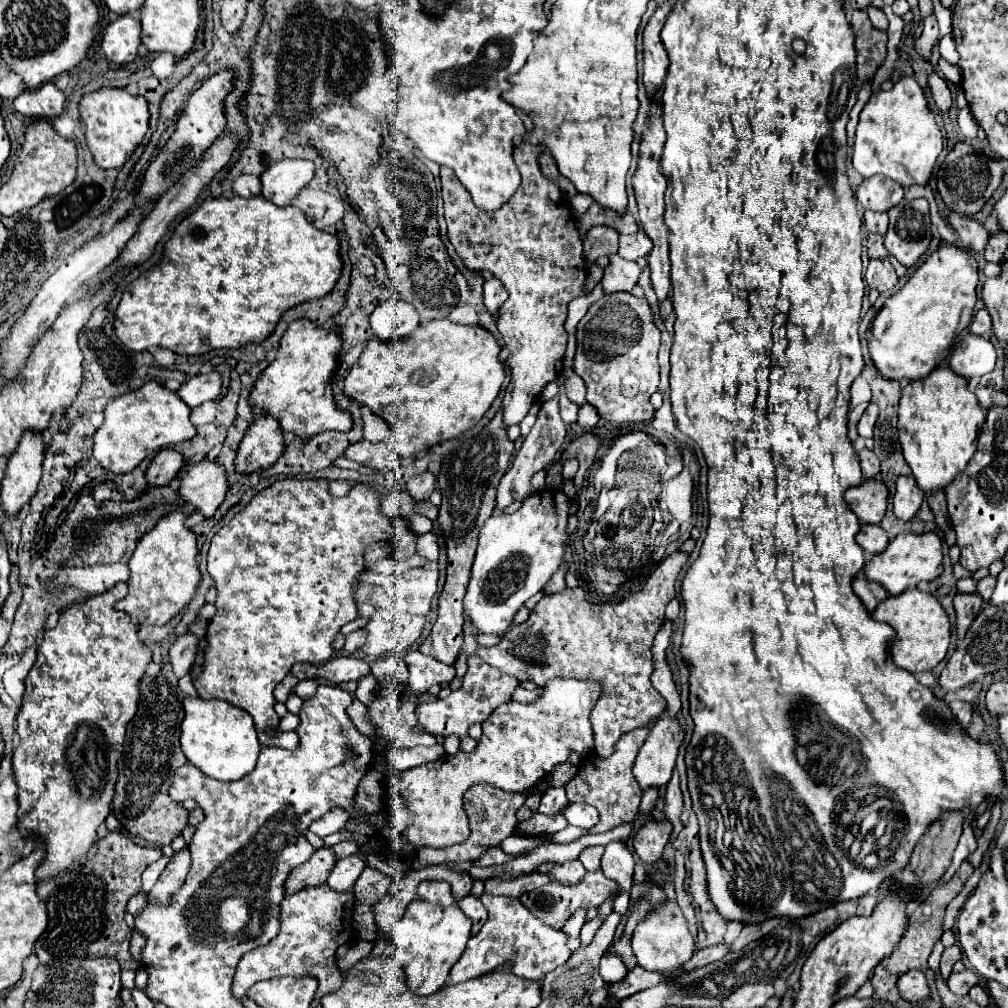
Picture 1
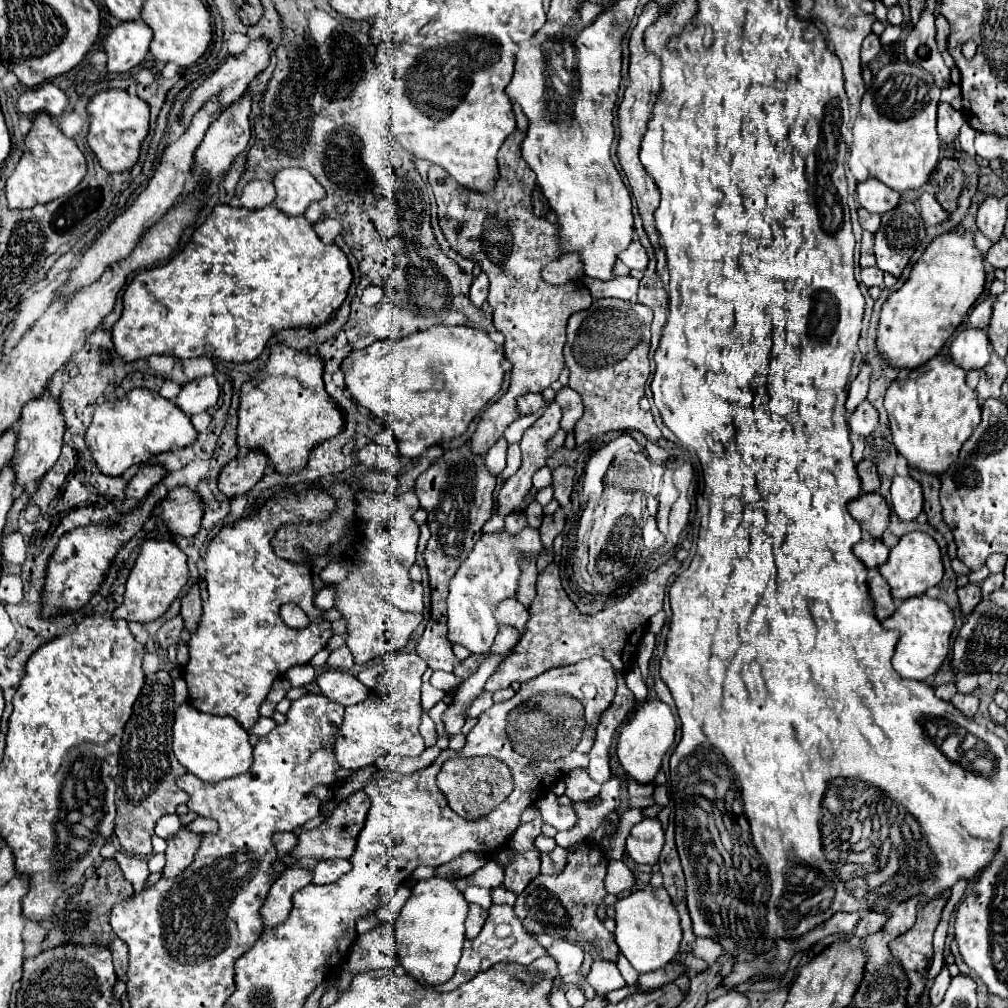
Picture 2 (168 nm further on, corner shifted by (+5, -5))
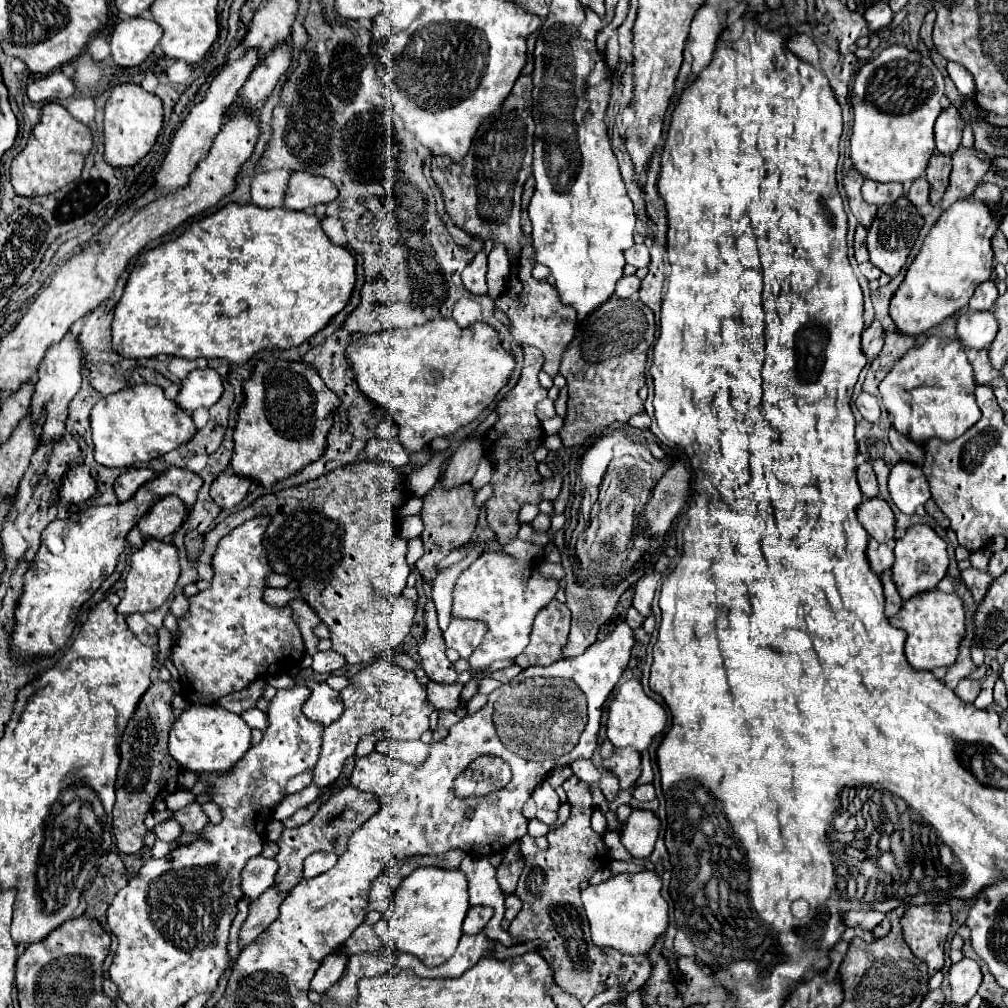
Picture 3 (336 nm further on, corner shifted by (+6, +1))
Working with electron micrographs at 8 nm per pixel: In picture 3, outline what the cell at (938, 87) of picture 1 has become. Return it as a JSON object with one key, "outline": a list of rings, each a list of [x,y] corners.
{"outline":[[[949,106],[941,112],[935,124],[935,142],[937,152],[945,156],[953,156],[961,144],[961,132],[965,128],[965,122],[955,106]]]}

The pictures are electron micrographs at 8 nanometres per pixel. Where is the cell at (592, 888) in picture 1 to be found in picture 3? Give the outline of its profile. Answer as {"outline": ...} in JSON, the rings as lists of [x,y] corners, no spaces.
{"outline":[[[571,776],[563,782],[563,790],[567,794],[567,804],[571,806],[571,816],[559,830],[547,834],[549,848],[545,852],[523,858],[525,868],[515,890],[523,908],[511,922],[509,934],[517,944],[539,940],[541,946],[537,952],[547,960],[547,964],[551,964],[557,986],[587,1006],[593,996],[615,984],[621,984],[623,992],[643,988],[651,974],[651,964],[647,962],[647,956],[625,956],[613,948],[597,948],[593,944],[581,904],[581,886],[601,868],[607,848],[603,836],[591,830],[589,820],[595,806],[587,786],[577,776]]]}

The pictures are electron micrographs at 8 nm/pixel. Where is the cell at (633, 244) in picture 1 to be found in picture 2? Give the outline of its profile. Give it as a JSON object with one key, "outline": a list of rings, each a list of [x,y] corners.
{"outline":[[[634,240],[626,250],[622,250],[622,252],[618,254],[618,258],[620,258],[628,268],[644,270],[646,264],[648,264],[648,256],[646,256],[646,250],[644,250],[644,246],[640,244],[640,240]]]}

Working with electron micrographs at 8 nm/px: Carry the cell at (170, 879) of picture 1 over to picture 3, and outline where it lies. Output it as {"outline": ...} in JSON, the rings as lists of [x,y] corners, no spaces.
{"outline":[[[191,802],[189,806],[177,810],[173,818],[183,826],[185,832],[201,832],[207,826],[207,822],[209,822],[209,818],[203,812],[199,802]]]}

